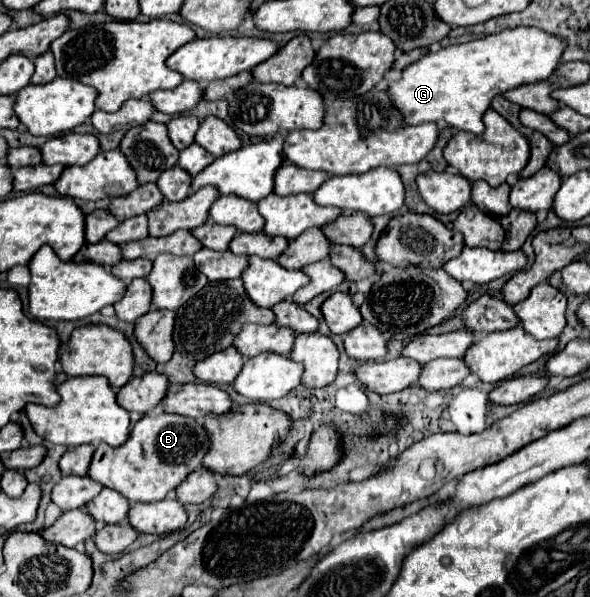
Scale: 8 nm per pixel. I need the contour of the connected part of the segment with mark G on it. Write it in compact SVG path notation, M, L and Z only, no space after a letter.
M513 28L513 30L503 30L499 34L491 34L479 40L471 40L465 44L457 46L447 46L437 52L427 52L423 58L407 66L397 82L389 82L387 94L391 96L391 104L395 102L395 108L399 108L403 116L403 124L423 124L423 122L437 122L445 120L449 126L473 134L481 134L485 130L483 126L483 114L489 110L491 100L497 94L503 94L507 90L513 90L521 84L531 84L539 80L547 80L555 66L561 62L563 54L563 40L557 36L551 36L539 28Z

